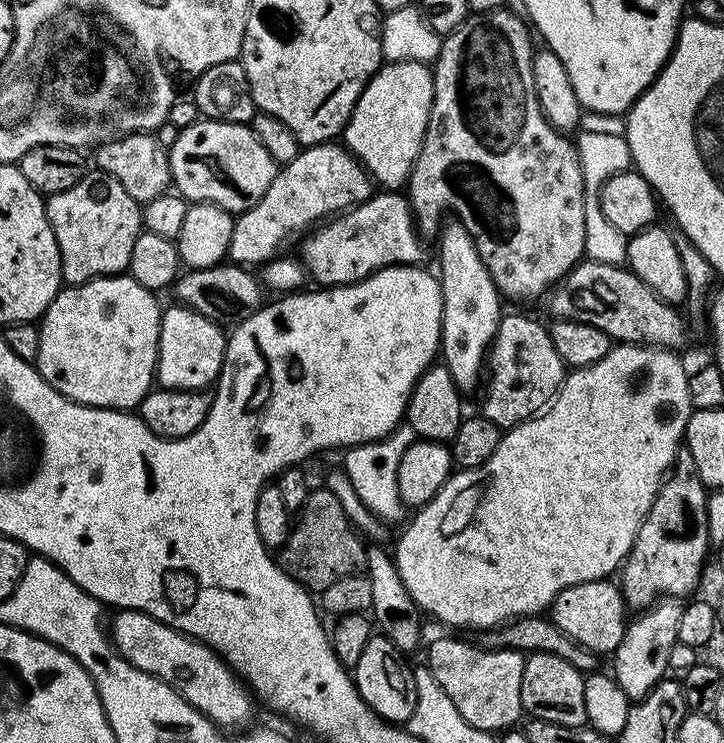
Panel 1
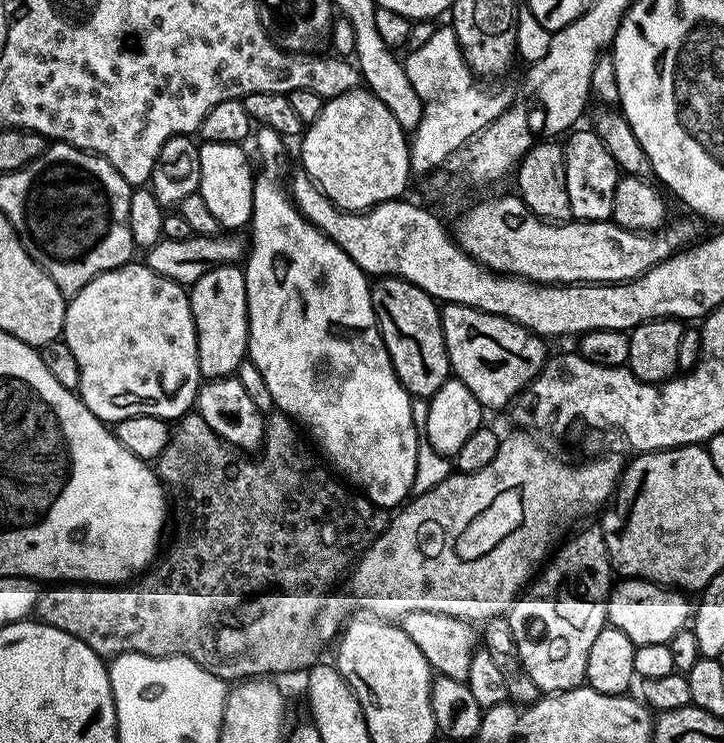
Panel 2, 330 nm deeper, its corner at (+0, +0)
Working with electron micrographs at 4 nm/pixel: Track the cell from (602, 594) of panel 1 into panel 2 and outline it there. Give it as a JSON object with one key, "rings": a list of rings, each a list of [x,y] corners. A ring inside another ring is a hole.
{"rings":[[[624,578],[608,594],[608,624],[622,630],[636,645],[646,643],[671,644],[679,632],[689,627],[694,616],[693,601],[683,591],[651,584],[648,580]]]}

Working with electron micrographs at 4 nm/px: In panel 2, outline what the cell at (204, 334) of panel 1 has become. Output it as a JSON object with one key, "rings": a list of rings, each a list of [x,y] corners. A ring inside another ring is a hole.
{"rings":[[[236,264],[211,268],[188,292],[190,310],[196,327],[198,366],[204,380],[222,380],[231,377],[248,356],[248,299],[244,269]]]}

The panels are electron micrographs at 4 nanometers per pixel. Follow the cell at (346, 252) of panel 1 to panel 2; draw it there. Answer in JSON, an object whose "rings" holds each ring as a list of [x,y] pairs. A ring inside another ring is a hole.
{"rings":[[[519,195],[496,196],[493,200],[480,200],[454,227],[454,239],[460,249],[470,254],[491,272],[505,276],[518,276],[521,280],[534,280],[541,286],[558,284],[618,284],[621,280],[636,280],[646,274],[654,265],[681,251],[692,236],[688,224],[676,224],[665,227],[655,234],[631,232],[611,220],[577,220],[567,224],[557,224],[551,220],[542,220],[529,213]]]}

